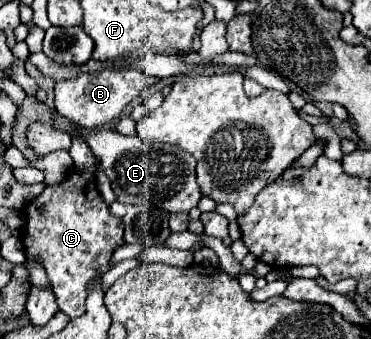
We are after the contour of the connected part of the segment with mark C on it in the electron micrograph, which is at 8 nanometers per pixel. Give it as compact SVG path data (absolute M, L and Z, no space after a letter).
M72 171L68 179L48 185L26 209L28 225L22 235L26 255L38 257L54 287L58 309L70 319L85 313L86 283L108 271L112 251L124 243L124 225L110 215L108 205L96 189L94 173Z

